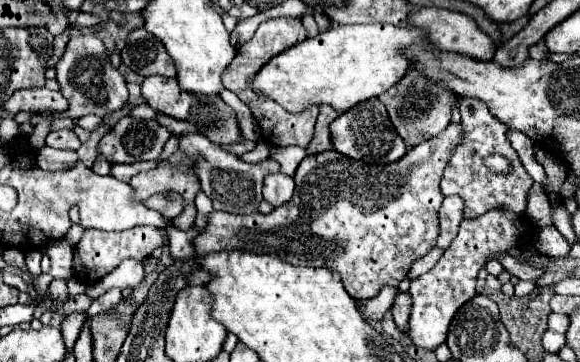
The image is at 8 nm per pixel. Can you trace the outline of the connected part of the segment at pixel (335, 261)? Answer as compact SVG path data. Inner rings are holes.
M450 123L436 137L388 165L354 161L334 149L308 155L296 169L296 191L290 203L268 215L212 211L206 231L194 239L196 253L244 249L276 255L294 265L328 267L340 273L344 289L356 301L374 297L386 285L398 287L412 263L436 245L438 209L444 199L440 177L460 139L462 125ZM346 197L380 197L380 205L374 211L364 211Z

